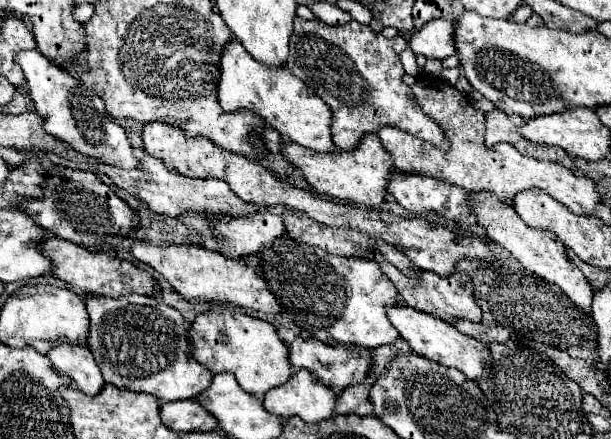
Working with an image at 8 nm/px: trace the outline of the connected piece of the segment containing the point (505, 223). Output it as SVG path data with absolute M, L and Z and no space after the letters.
M487 191L481 193L471 193L473 197L473 213L479 219L479 225L487 231L487 237L503 246L525 269L533 271L535 275L557 283L563 293L583 311L591 311L591 301L595 291L591 289L591 285L587 283L585 275L581 273L581 269L577 269L571 259L565 253L563 243L559 243L559 239L555 239L555 235L551 235L551 231L539 231L529 227L527 223L523 223L523 219L517 215L517 211L501 201L497 195L491 195Z

